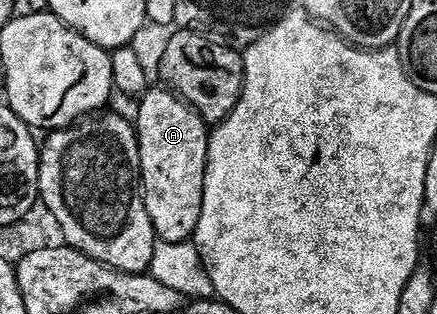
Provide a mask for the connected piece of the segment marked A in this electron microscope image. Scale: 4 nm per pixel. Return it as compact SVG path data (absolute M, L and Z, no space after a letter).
M153 86L143 90L137 99L142 199L155 235L164 242L185 242L200 220L208 124L173 90Z

